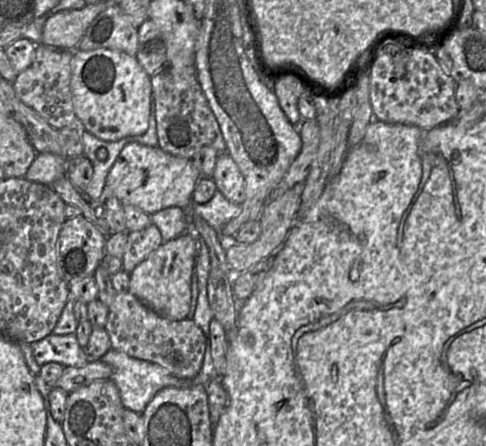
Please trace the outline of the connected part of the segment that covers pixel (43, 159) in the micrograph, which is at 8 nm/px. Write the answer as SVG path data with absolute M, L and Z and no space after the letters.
M38 153L24 178L51 186L56 180L66 177L67 160L53 153Z

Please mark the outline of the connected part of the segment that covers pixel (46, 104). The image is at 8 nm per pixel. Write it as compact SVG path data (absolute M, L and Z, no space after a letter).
M36 45L31 65L18 73L12 85L17 97L24 104L35 110L50 126L60 130L77 120L70 86L72 51Z

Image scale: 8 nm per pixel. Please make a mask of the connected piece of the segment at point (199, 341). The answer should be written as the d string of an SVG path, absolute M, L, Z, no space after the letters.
M130 291L117 293L114 301L108 306L109 314L105 330L109 335L113 350L126 353L128 356L140 360L150 361L166 368L169 372L180 379L194 379L201 371L204 356L208 347L208 337L193 320L171 320L163 317L144 304L137 296Z

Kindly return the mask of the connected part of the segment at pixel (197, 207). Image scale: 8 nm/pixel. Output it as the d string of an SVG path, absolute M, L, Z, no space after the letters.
M216 191L210 201L192 204L192 212L201 216L213 228L226 244L236 242L234 236L225 236L224 227L242 212L242 206L227 199L220 191Z

